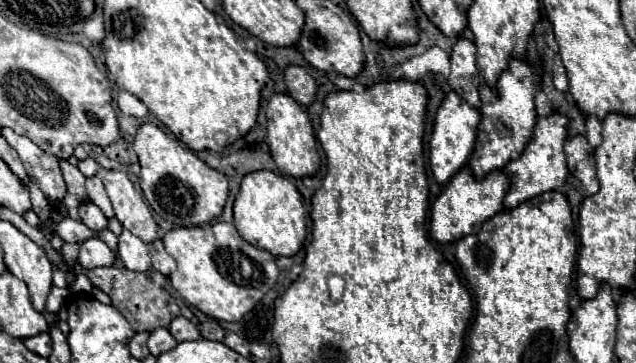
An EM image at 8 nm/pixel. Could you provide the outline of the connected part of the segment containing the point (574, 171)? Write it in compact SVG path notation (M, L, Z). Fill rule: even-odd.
M577 135L567 139L565 155L571 175L581 183L585 195L593 195L599 189L599 181L595 177L595 149L589 145L587 137Z

